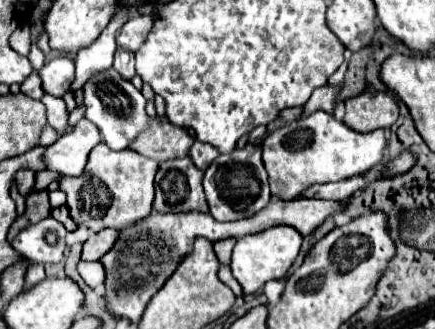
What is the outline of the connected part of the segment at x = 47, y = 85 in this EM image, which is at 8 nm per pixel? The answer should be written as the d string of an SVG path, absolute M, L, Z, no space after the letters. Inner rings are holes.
M57 57L49 63L45 63L43 69L39 71L43 91L49 95L55 95L55 97L63 97L69 91L73 73L75 73L75 63L71 57Z

